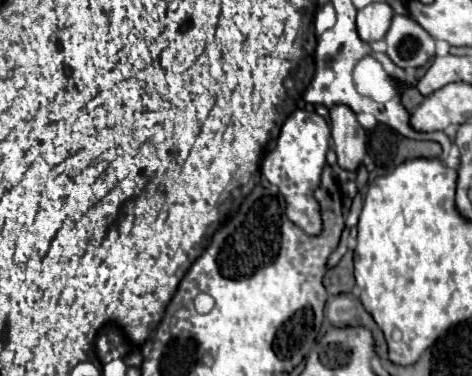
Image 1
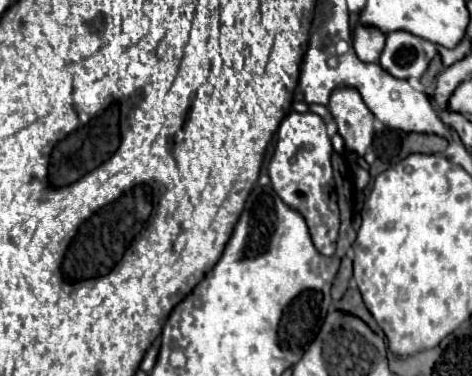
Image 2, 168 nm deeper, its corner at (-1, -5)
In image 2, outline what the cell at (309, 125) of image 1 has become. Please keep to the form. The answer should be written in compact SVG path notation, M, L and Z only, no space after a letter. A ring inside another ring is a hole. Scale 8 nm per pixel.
M291 111L289 115L285 115L277 129L277 147L269 163L269 177L273 189L287 205L303 213L317 251L327 257L335 253L335 243L339 235L339 207L331 167L331 153L333 147L325 129L325 121L311 111Z

